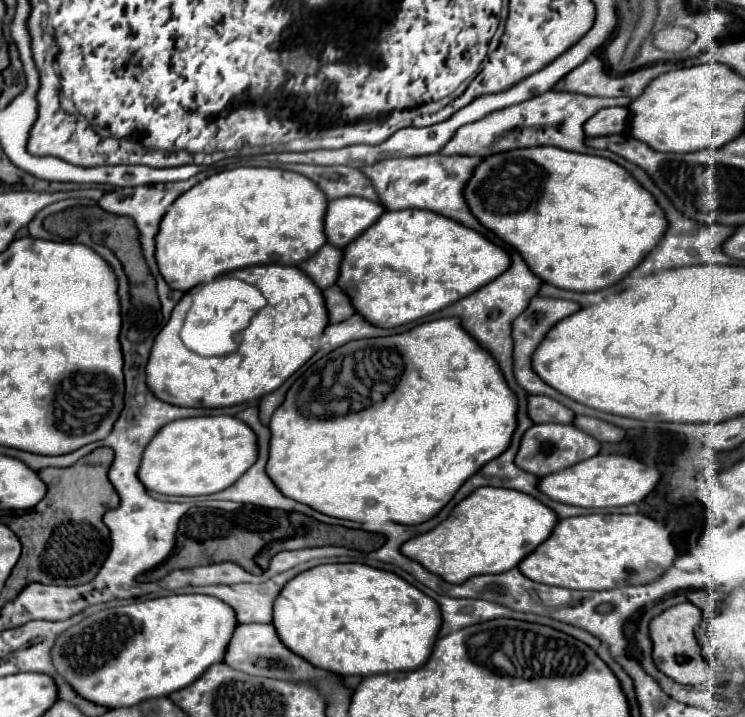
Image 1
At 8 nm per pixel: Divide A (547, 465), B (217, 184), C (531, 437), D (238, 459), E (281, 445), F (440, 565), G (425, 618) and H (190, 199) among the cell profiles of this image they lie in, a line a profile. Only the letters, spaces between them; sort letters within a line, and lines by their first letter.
A C
B H
D
E
F
G

